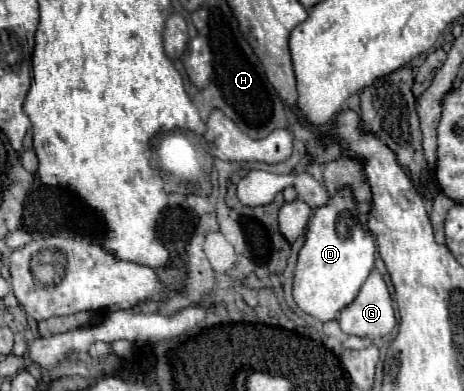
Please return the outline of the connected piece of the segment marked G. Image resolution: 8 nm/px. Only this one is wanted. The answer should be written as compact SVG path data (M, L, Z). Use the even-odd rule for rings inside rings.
M372 271L364 281L358 297L340 311L340 329L346 335L378 339L388 335L396 325L392 297L380 271Z

